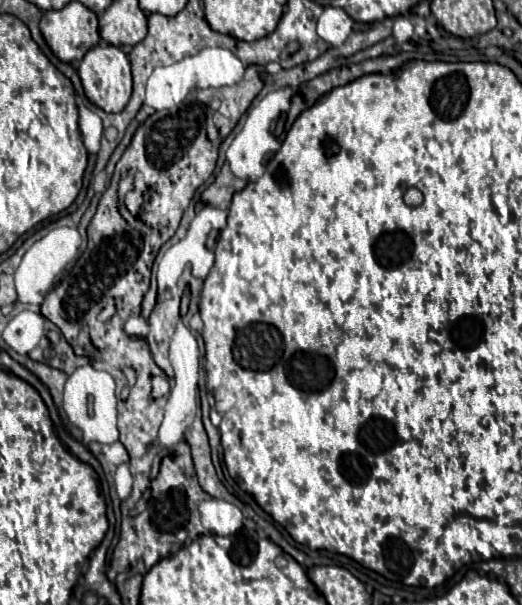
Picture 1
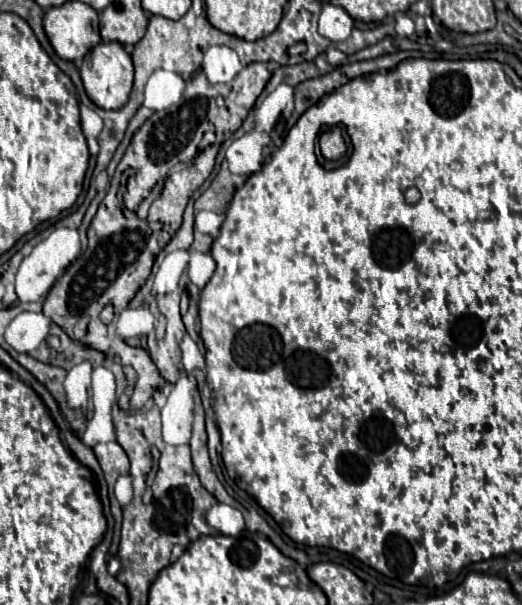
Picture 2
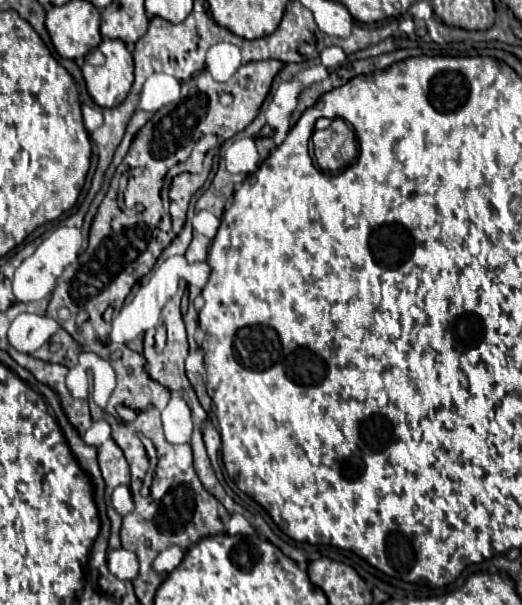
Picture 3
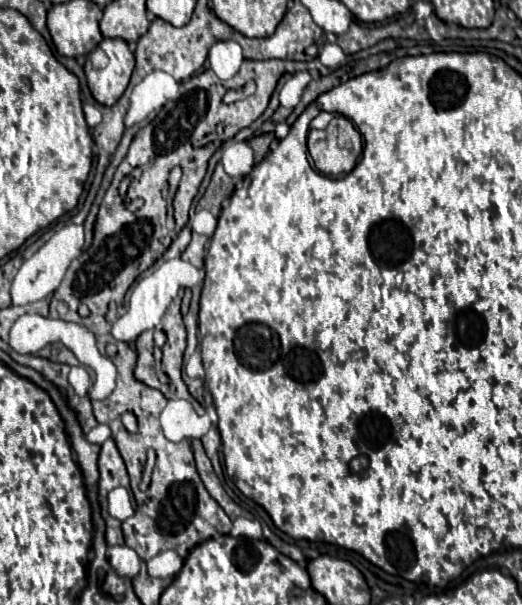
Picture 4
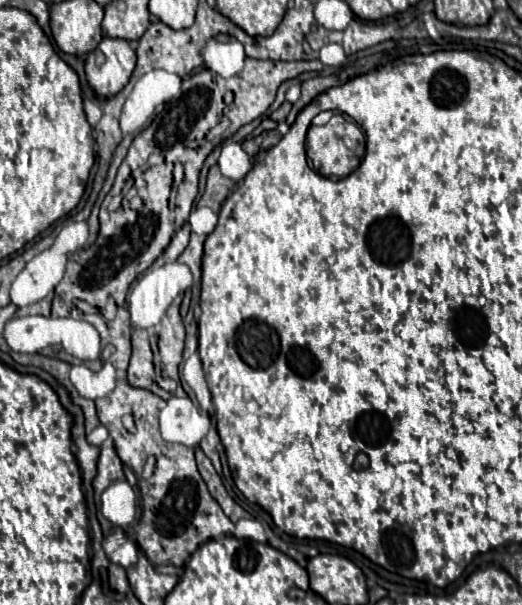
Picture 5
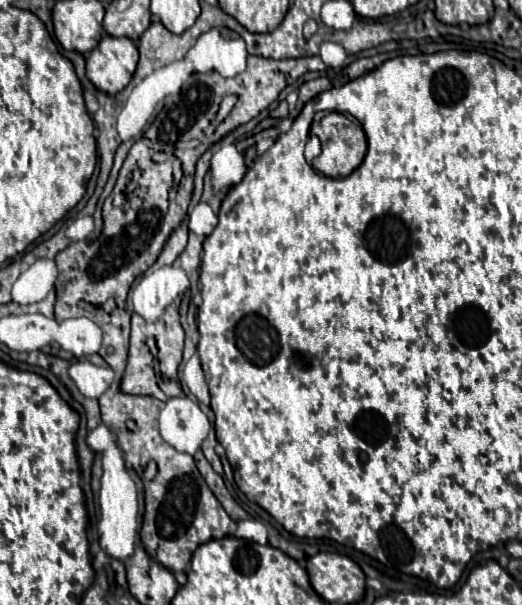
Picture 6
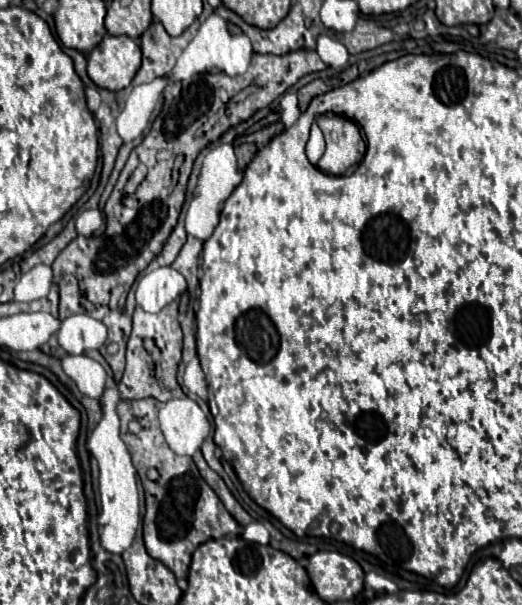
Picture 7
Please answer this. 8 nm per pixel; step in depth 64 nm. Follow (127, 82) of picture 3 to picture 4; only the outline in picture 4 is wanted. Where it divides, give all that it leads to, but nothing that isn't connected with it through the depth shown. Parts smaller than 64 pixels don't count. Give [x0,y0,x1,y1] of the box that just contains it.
[84,38,134,106]

